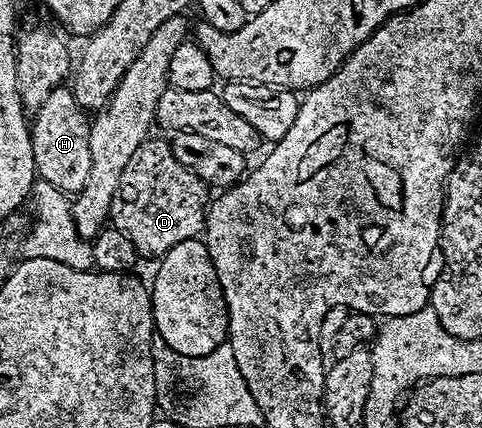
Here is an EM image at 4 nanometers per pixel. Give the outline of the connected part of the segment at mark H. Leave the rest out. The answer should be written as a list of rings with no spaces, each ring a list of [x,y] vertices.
[[[59,89],[52,96],[52,108],[41,110],[30,127],[36,175],[60,191],[79,193],[85,190],[92,173],[92,152],[89,145],[91,120],[76,101],[73,90]]]

